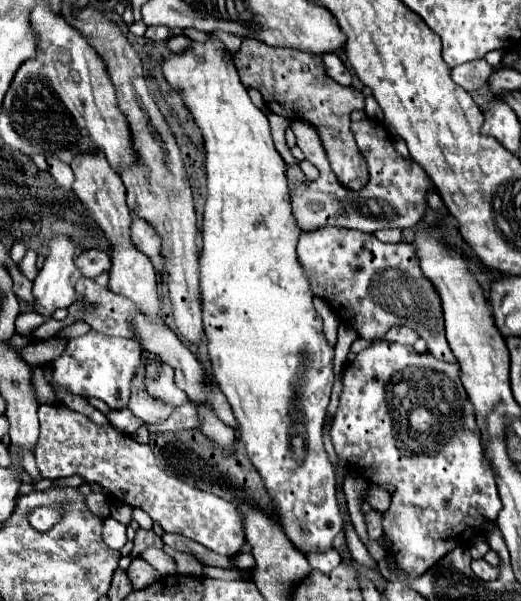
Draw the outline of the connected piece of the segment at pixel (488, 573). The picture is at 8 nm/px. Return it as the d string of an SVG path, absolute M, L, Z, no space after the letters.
M473 560L471 568L473 568L475 576L481 578L481 580L495 580L499 576L499 568L489 566L485 560Z

